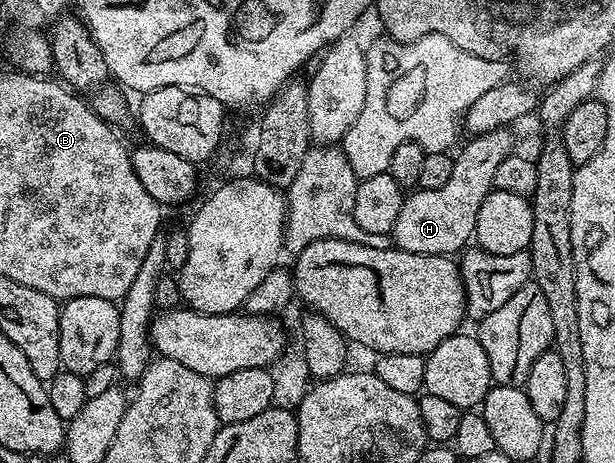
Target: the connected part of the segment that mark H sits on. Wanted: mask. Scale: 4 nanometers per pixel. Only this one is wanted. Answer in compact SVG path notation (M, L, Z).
M504 128L468 137L468 142L462 143L463 151L454 155L449 184L441 184L441 188L432 190L415 188L404 197L393 231L394 245L398 249L455 256L474 239L477 212L481 212L485 196L493 189L493 172L497 172L497 164L513 150L509 133Z

